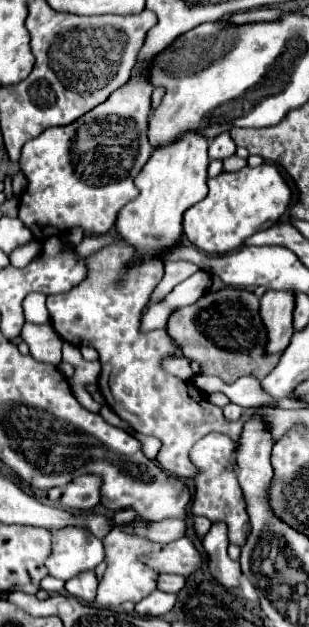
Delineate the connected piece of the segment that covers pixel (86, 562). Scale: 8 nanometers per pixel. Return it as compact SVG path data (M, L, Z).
M63 527L63 531L51 531L51 533L53 533L55 543L51 547L51 555L47 557L47 571L49 571L49 575L53 575L61 581L67 581L81 571L95 569L105 557L101 539L97 539L89 531L83 531L83 527Z

